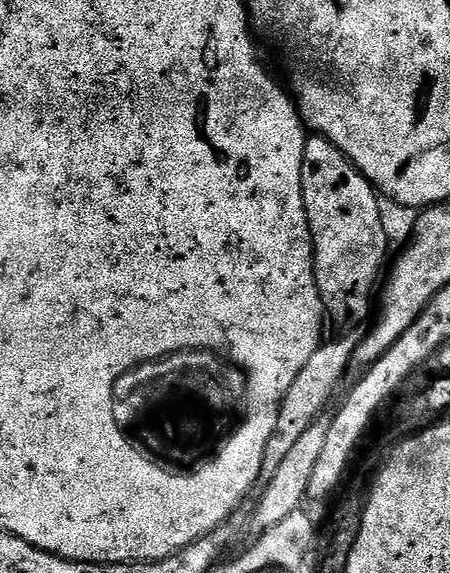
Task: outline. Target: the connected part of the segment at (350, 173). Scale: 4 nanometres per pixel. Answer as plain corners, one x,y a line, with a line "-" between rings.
309,136
305,139
301,183
309,217
309,231
313,237
313,271
328,325
332,329
334,326
341,330
337,332
353,332
349,330
364,324
365,317
369,314
369,301
373,298
373,285
376,284
377,277
379,282
386,269
385,253
389,250
389,234
385,231
384,220
381,219
382,199
373,183
361,175
357,165
331,139
320,136

